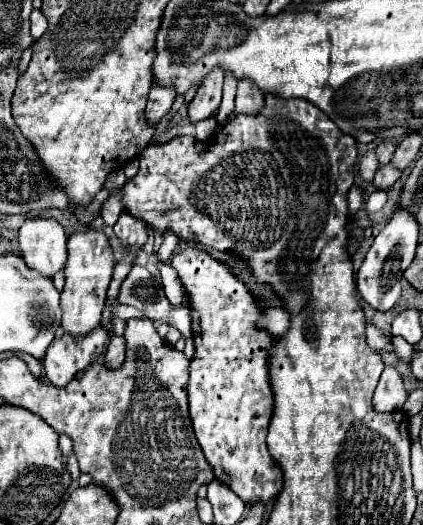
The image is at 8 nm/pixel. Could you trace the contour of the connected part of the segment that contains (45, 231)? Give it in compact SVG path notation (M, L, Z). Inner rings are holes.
M26 219L20 227L20 255L28 267L52 277L66 263L66 233L54 219Z

